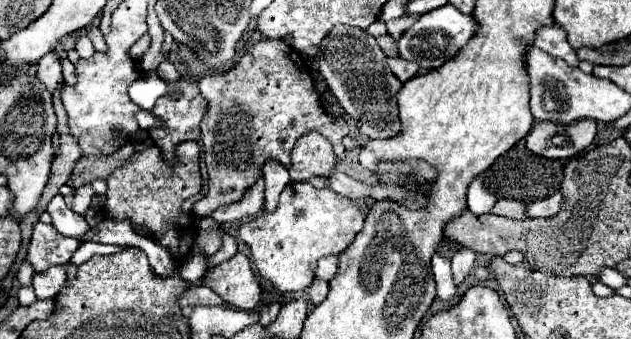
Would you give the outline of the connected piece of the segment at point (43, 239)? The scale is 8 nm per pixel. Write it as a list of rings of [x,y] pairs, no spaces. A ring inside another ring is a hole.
[[[36,222],[26,260],[34,272],[46,272],[54,264],[64,264],[72,258],[80,242],[76,238],[62,236],[52,224]]]

